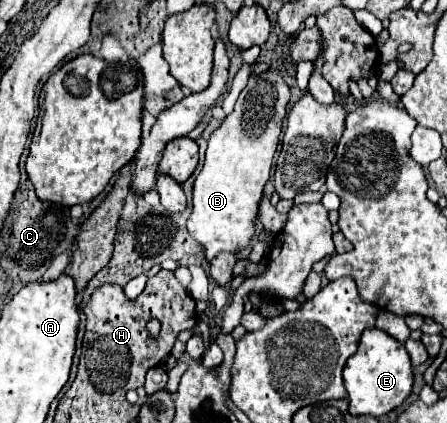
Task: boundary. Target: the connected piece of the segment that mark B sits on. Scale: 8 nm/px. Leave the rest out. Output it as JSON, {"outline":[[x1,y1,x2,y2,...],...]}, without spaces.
{"outline":[[268,69,262,75,250,77,234,111,210,135,204,167,194,181,192,213,186,225,190,237,204,247,206,261,212,261,222,251,238,255,256,235,260,199,270,177,288,99,290,89,280,69]]}

